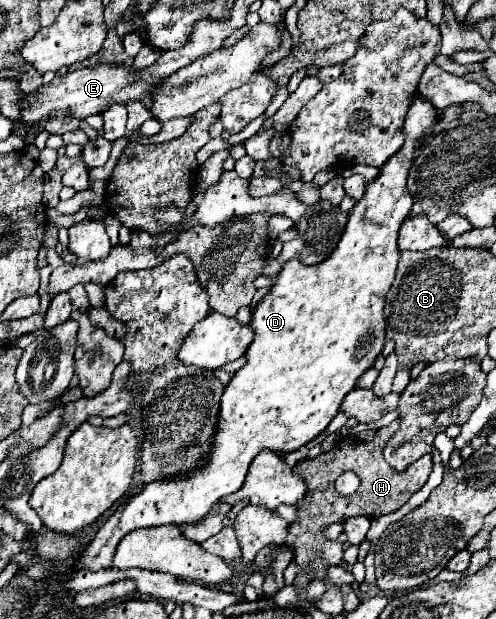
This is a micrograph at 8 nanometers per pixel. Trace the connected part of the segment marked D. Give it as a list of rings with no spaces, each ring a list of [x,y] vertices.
[[[412,96],[412,104],[402,128],[404,144],[380,168],[378,178],[366,186],[366,194],[352,208],[344,236],[340,238],[336,252],[318,266],[304,266],[298,260],[290,260],[276,276],[276,282],[272,284],[270,292],[252,310],[252,320],[248,326],[254,332],[254,340],[244,354],[246,364],[232,376],[232,380],[224,388],[224,394],[220,398],[216,432],[212,436],[212,444],[206,456],[200,460],[196,468],[164,480],[150,482],[142,490],[132,494],[124,504],[120,504],[116,512],[102,524],[96,536],[86,544],[84,552],[76,560],[74,570],[110,568],[120,538],[124,538],[128,532],[136,528],[146,528],[152,524],[160,526],[164,522],[174,522],[176,526],[202,522],[202,518],[210,512],[212,504],[242,488],[250,462],[262,450],[288,454],[302,448],[326,430],[326,426],[338,414],[344,396],[354,388],[356,380],[374,364],[376,356],[382,352],[386,334],[382,308],[386,304],[386,294],[394,282],[396,264],[400,258],[396,244],[398,230],[412,208],[412,196],[406,188],[408,168],[412,164],[418,140],[424,138],[426,130],[432,128],[436,120],[438,110],[434,110],[432,104],[428,104],[428,100]]]

